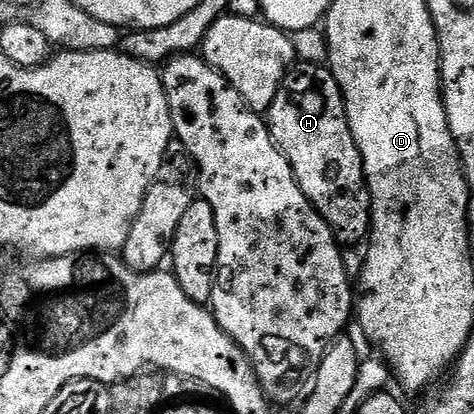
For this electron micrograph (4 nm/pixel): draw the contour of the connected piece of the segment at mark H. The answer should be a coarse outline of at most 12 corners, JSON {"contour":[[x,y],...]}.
{"contour":[[295,63],[264,119],[342,246],[370,191],[329,67]]}

